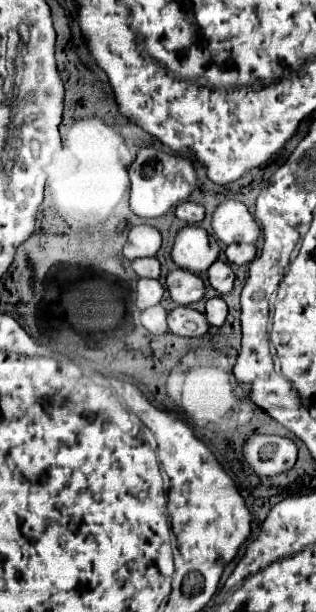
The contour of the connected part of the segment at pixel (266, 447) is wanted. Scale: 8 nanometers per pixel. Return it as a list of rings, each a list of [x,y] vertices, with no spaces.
[[[251,434],[243,444],[241,456],[259,478],[271,478],[293,468],[297,446],[293,440],[283,436]]]

